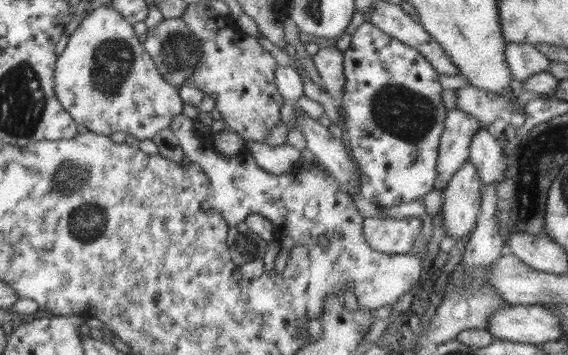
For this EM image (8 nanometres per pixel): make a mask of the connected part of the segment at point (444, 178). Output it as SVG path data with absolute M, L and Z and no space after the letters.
M449 110L444 121L437 158L437 185L446 185L454 173L468 161L472 135L481 128L480 121L461 110Z

